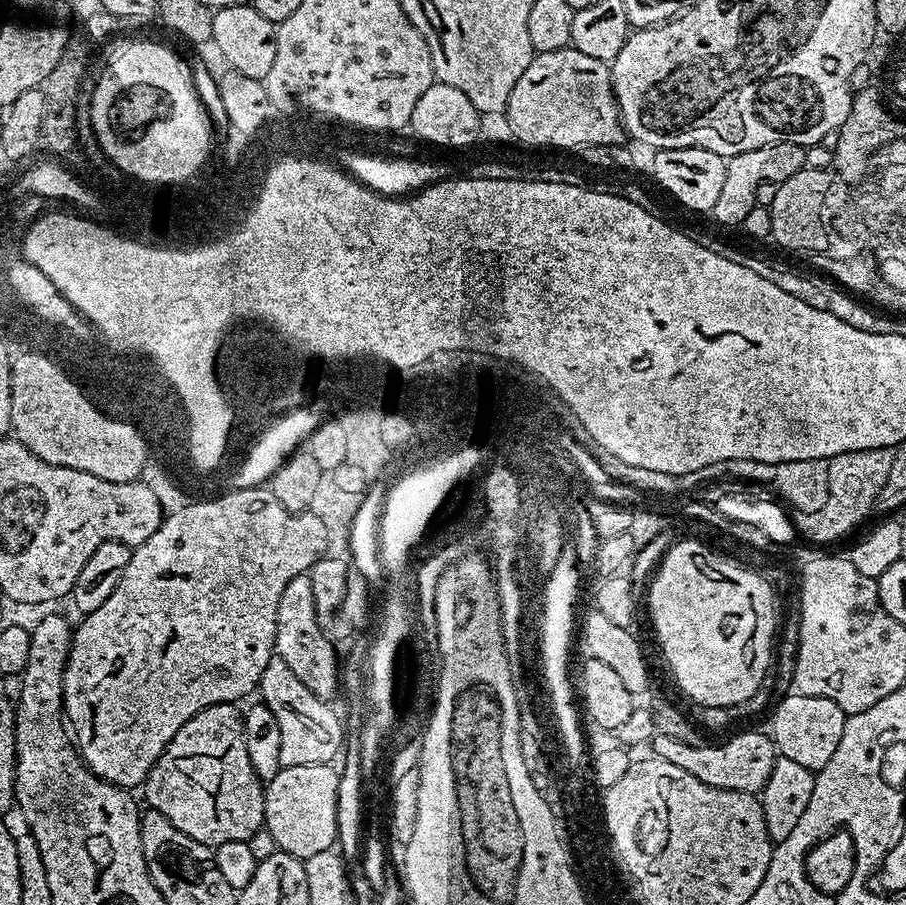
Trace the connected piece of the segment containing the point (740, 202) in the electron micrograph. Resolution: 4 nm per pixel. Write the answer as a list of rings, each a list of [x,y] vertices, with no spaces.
[[[778,142],[767,144],[758,150],[746,150],[737,156],[727,157],[726,160],[726,182],[722,182],[722,190],[718,194],[718,202],[714,202],[710,213],[720,224],[743,225],[746,214],[750,214],[752,208],[757,207],[756,191],[763,184],[775,186],[782,183],[790,174],[798,174],[798,170],[805,167],[804,160],[805,145],[794,142]]]

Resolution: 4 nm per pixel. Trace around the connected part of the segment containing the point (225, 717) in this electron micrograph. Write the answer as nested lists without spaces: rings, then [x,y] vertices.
[[[235,703],[215,704],[190,718],[178,734],[166,746],[166,750],[154,762],[147,780],[142,785],[142,793],[148,799],[147,807],[161,812],[182,834],[215,846],[222,842],[238,842],[250,839],[256,831],[264,827],[264,789],[254,766],[250,766],[250,754],[246,754],[244,718]]]

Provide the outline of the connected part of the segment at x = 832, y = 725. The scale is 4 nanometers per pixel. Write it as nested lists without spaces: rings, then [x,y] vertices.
[[[791,695],[777,706],[776,713],[772,716],[772,742],[779,755],[806,766],[806,770],[815,774],[822,766],[826,766],[826,762],[830,762],[834,750],[838,750],[846,713],[840,709],[838,702],[830,702],[830,698]]]

